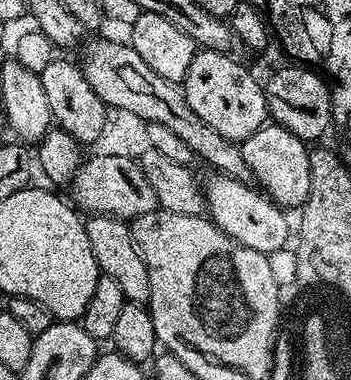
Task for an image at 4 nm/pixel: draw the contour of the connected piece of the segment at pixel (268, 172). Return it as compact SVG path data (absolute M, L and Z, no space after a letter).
M275 122L265 123L250 138L240 144L242 158L250 166L252 180L262 189L273 204L279 204L285 210L299 209L310 194L310 151L309 145L299 140L290 130Z

